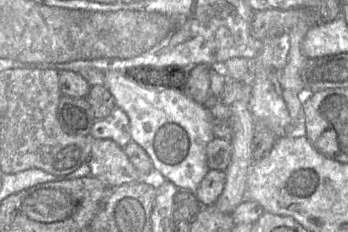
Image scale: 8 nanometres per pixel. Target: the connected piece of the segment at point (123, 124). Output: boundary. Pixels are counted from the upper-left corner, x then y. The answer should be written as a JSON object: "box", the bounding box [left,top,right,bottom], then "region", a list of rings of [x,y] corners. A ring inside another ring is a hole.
{"box":[90,107,132,148],"region":[[[117,107],[109,116],[95,121],[90,137],[92,139],[111,139],[124,148],[132,142],[130,120],[124,110]]]}

